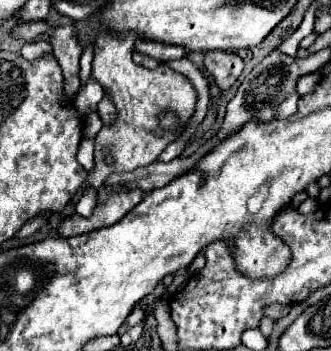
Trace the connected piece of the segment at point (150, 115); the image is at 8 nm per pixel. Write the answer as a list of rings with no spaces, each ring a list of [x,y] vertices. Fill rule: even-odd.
[[[105,29],[103,30],[99,33],[99,37],[95,39],[95,43],[93,43],[93,71],[91,71],[91,77],[103,87],[105,95],[111,97],[111,101],[113,101],[113,105],[117,109],[117,117],[109,125],[103,125],[94,139],[94,168],[73,196],[71,202],[74,205],[79,201],[87,187],[99,189],[109,173],[135,171],[137,167],[145,167],[145,165],[153,163],[159,157],[159,153],[173,141],[171,133],[167,135],[163,129],[159,129],[157,113],[163,111],[163,109],[171,109],[171,111],[177,111],[181,121],[185,121],[195,113],[195,101],[197,101],[197,93],[195,93],[195,89],[191,87],[191,83],[189,83],[189,79],[185,75],[173,71],[167,65],[161,65],[161,67],[155,67],[155,69],[145,69],[145,67],[133,63],[135,35],[127,35],[125,39],[121,39],[121,37],[115,37],[111,33],[105,33]]]

